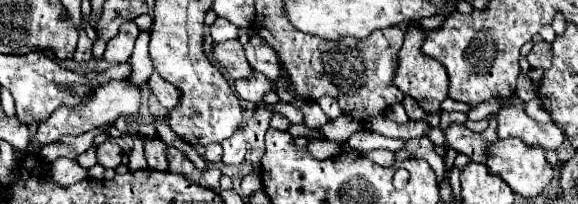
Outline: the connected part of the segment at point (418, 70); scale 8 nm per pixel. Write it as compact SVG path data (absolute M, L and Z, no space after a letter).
M420 28L406 30L406 38L398 54L398 70L394 76L394 86L400 88L404 94L412 96L424 108L426 114L438 114L442 100L448 98L448 74L440 62L422 54L420 50L422 38L424 38L424 32Z

